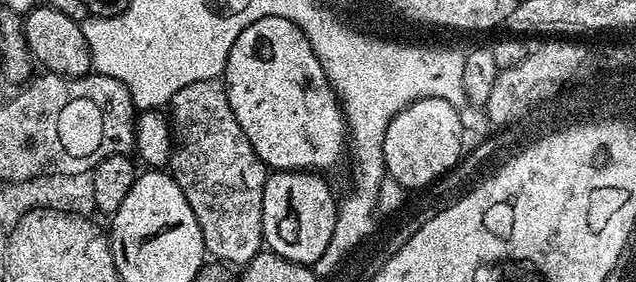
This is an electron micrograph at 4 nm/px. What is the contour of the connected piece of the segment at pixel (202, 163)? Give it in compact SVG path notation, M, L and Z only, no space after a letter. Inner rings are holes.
M222 78L193 81L193 85L185 85L185 89L181 89L171 98L169 122L173 140L169 171L177 181L181 193L185 193L201 225L201 237L206 254L224 265L232 265L231 263L246 265L265 247L261 201L265 193L269 168L259 160L253 145L249 145L249 137L245 137L241 125L237 125L237 117L229 105L227 89Z

